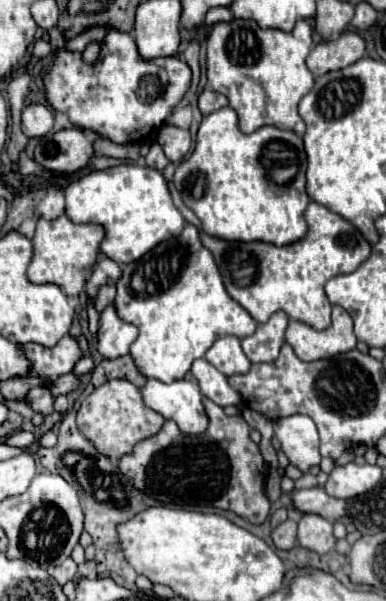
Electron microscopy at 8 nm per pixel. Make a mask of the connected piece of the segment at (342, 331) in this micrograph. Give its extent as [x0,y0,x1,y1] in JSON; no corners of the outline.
[286,305,356,361]

